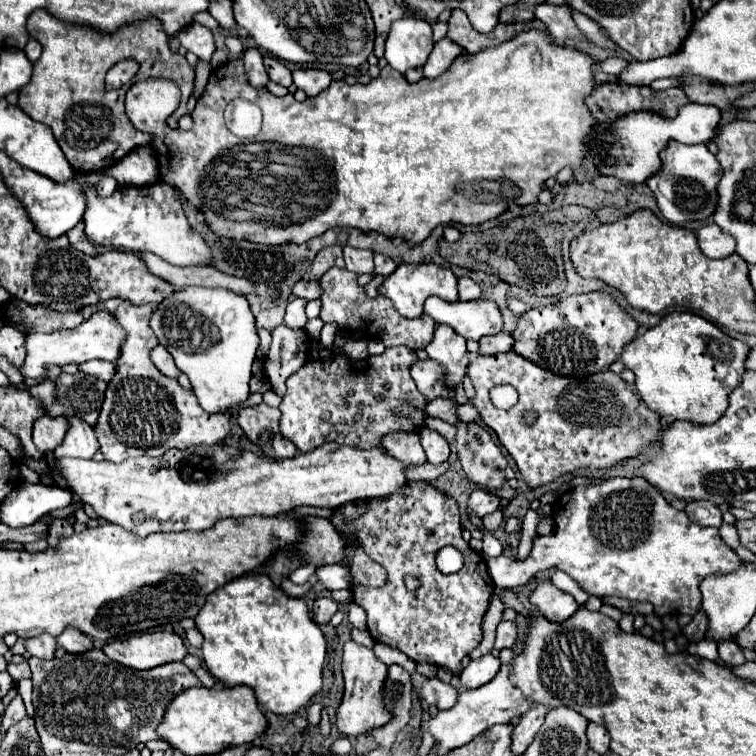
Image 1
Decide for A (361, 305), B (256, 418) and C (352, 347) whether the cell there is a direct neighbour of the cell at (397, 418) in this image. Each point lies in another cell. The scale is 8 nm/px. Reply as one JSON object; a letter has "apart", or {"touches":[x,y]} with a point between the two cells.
{"A":{"touches":[401,345]},"B":{"touches":[282,434]},"C":{"touches":[356,359]}}

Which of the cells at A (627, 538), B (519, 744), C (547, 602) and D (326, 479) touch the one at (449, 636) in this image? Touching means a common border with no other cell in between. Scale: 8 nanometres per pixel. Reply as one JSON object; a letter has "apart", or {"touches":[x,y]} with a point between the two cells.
{"A":{"touches":[489,574]},"B":"apart","C":"apart","D":{"touches":[372,499]}}

